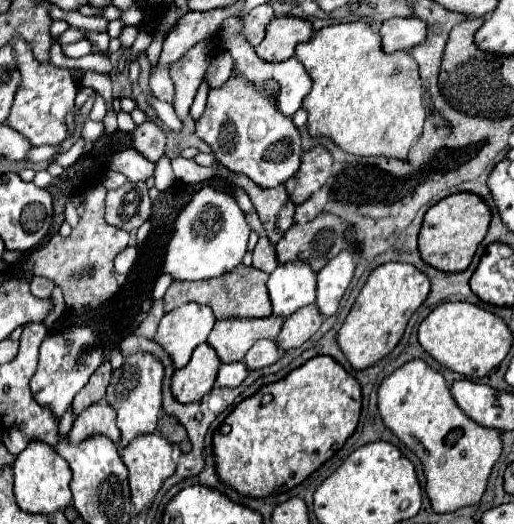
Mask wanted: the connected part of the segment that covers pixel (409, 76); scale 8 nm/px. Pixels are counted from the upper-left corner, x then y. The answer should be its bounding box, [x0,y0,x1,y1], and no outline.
[296,23,426,159]

